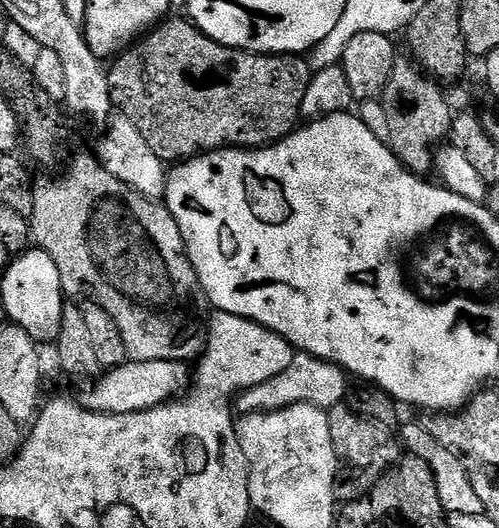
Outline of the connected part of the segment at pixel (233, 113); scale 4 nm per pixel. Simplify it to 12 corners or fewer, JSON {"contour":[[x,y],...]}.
{"contour":[[155,25],[107,69],[160,160],[296,131],[303,55]]}

